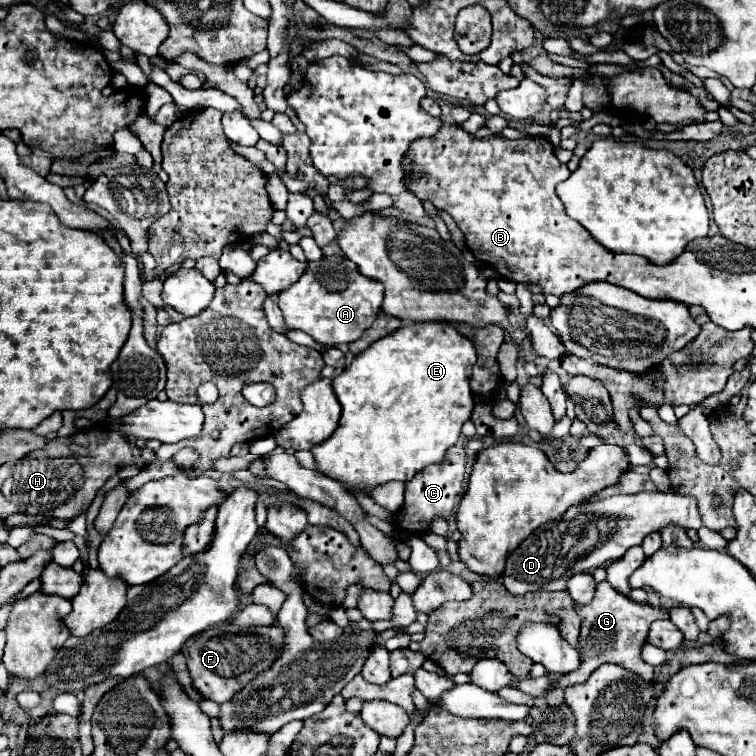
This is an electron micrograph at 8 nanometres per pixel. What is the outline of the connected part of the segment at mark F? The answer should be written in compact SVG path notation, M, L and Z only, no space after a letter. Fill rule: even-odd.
M218 626L210 628L192 638L188 650L188 670L194 688L208 700L218 704L230 702L256 674L270 668L272 662L282 654L286 634L280 626L258 626L258 628L234 628Z

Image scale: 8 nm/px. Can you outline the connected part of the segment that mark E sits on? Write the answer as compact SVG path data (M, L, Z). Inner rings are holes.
M442 320L404 324L394 334L374 342L366 352L358 354L342 374L332 378L332 388L342 406L342 418L338 430L326 442L314 446L316 468L330 478L348 482L352 488L366 492L388 480L406 482L428 464L442 462L444 452L458 442L460 428L474 408L474 394L470 390L470 366L474 364L474 342Z

